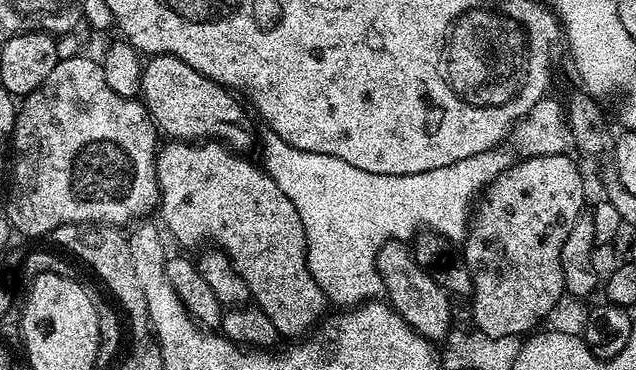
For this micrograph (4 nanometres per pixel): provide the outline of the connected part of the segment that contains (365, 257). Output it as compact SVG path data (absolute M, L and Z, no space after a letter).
M264 130L261 136L259 133L258 144L264 147L264 171L270 178L274 178L274 182L278 182L278 190L282 190L282 194L294 202L294 210L298 210L298 218L302 218L302 230L306 230L310 274L324 291L325 297L331 303L333 300L340 304L336 306L372 302L383 293L384 283L376 268L376 255L388 241L411 241L425 226L449 238L455 237L455 232L463 233L470 216L470 201L514 163L514 156L494 147L489 152L462 158L454 162L454 166L438 166L438 170L426 170L413 176L387 176L358 170L358 166L350 166L350 162L330 154L298 150L270 130Z

